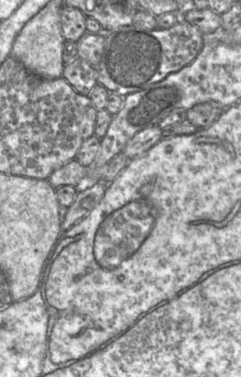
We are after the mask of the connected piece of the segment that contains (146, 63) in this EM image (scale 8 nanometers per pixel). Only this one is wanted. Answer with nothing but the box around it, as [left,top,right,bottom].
[93,18,205,97]

